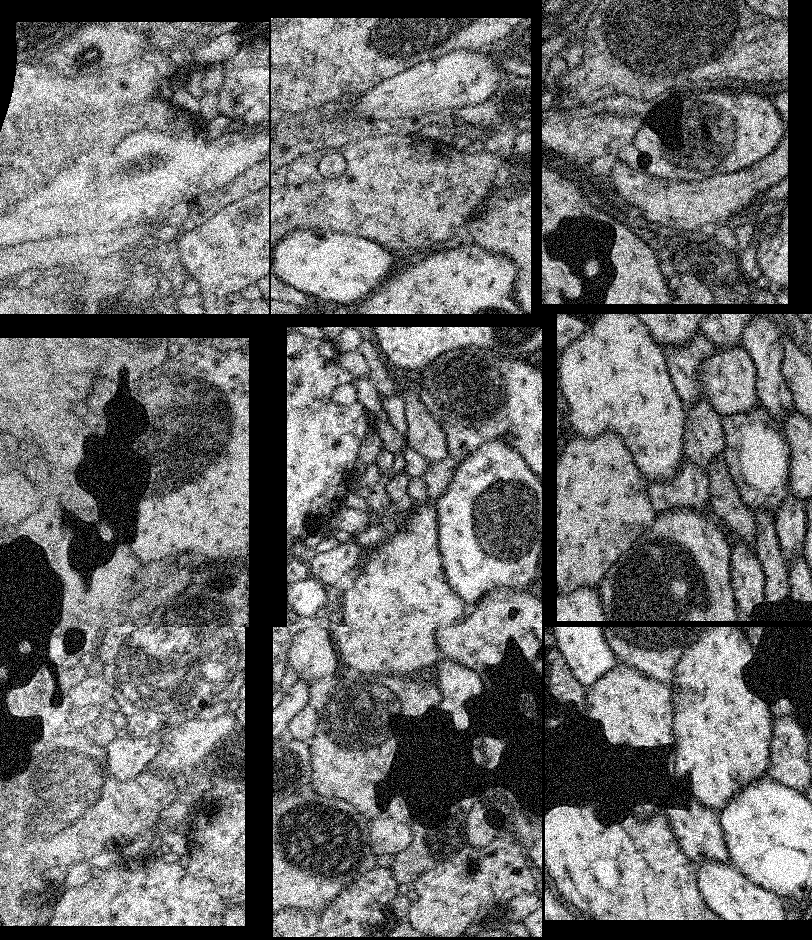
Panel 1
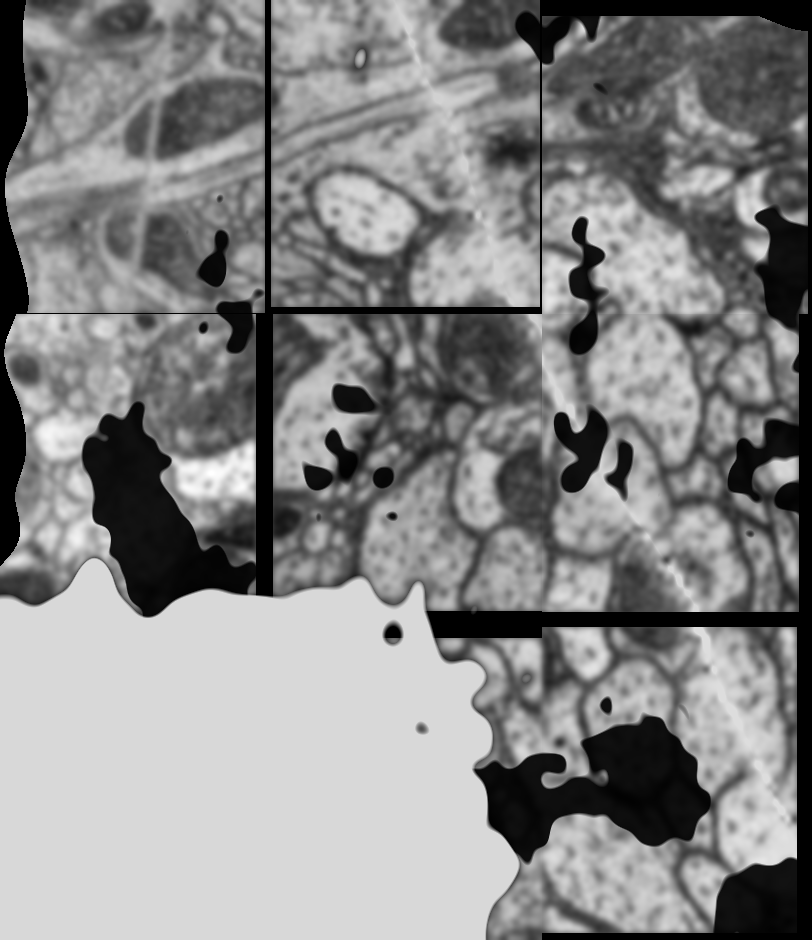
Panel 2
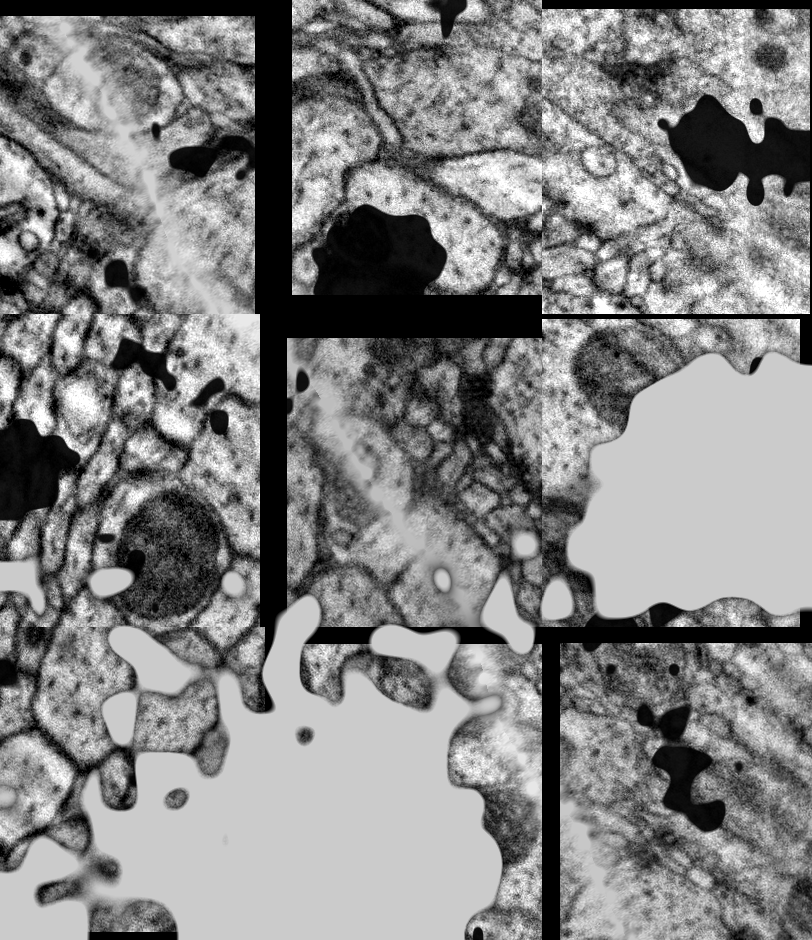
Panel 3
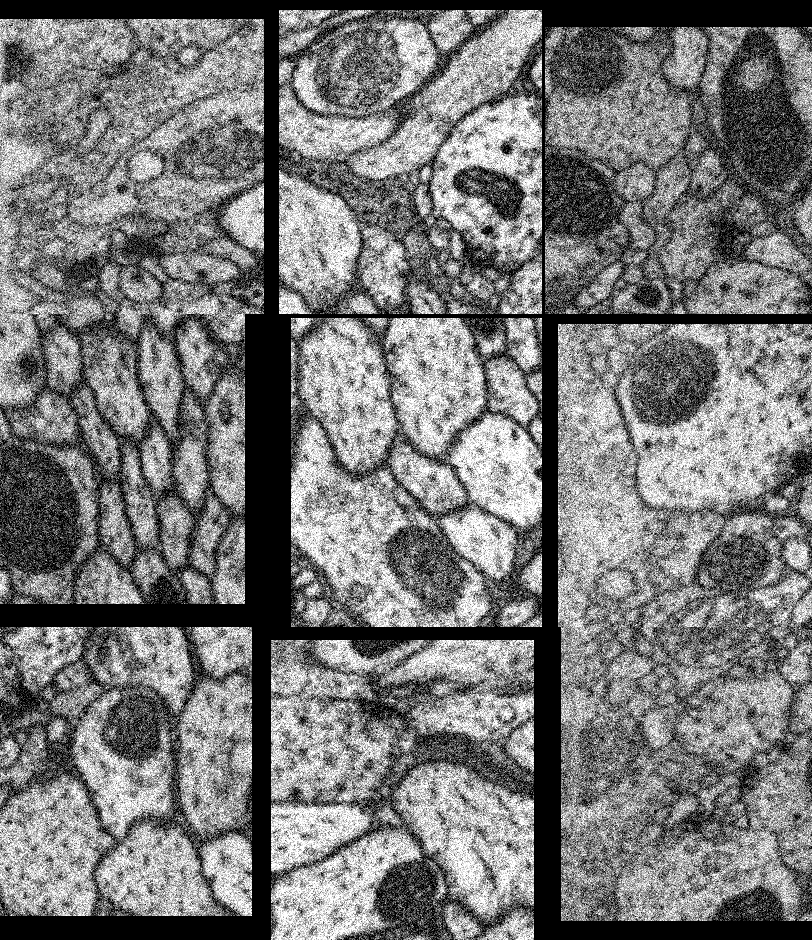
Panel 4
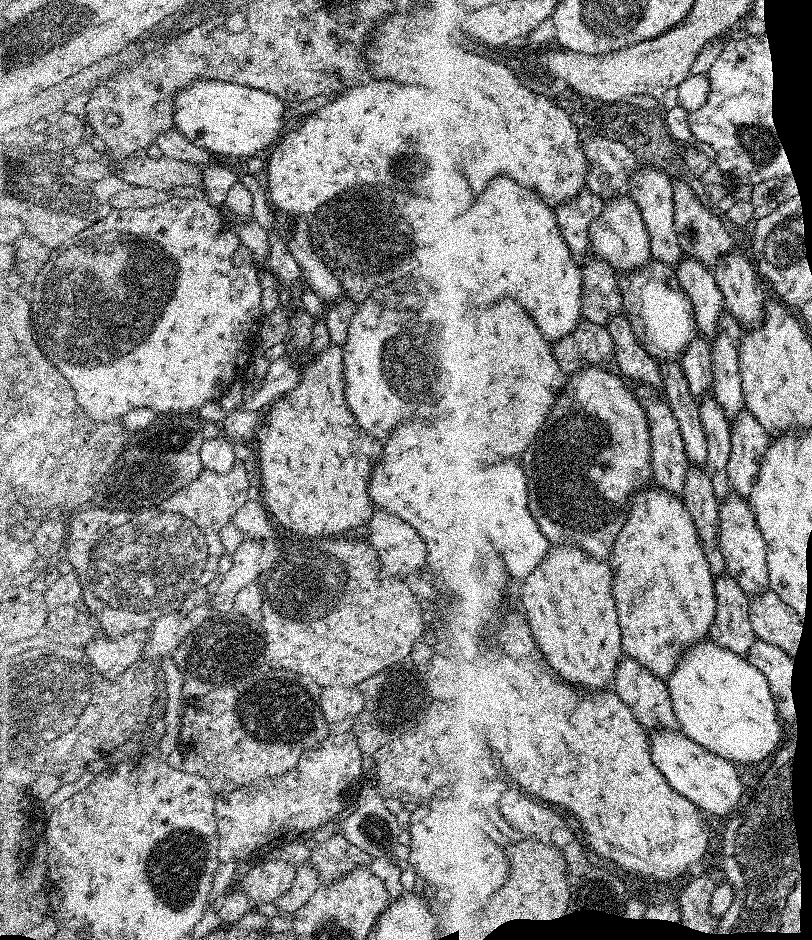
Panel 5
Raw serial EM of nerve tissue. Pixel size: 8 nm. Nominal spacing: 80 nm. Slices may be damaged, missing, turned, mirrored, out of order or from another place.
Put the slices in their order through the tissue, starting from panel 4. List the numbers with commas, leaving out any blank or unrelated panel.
4, 3, 1, 5, 2

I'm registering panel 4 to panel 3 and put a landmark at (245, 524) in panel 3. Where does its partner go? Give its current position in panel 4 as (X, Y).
(224, 788)

